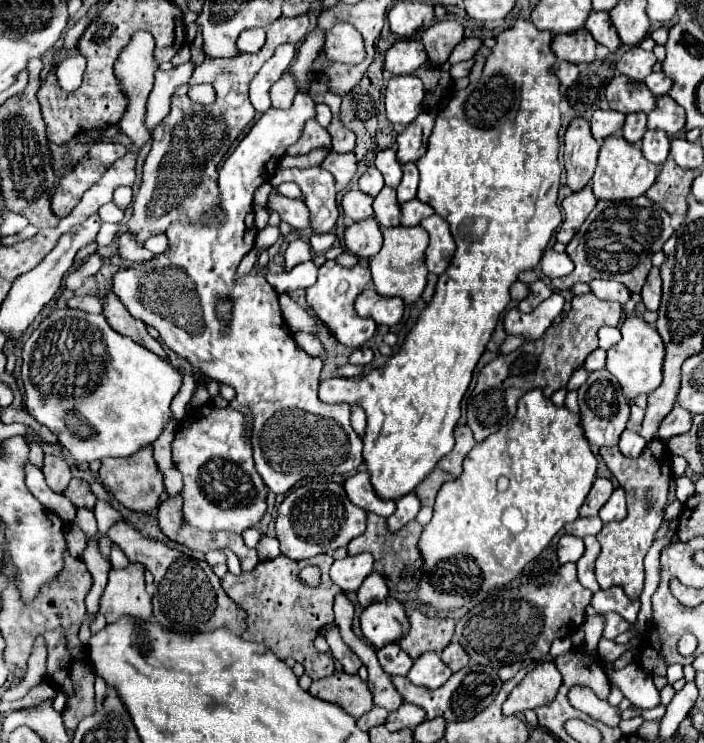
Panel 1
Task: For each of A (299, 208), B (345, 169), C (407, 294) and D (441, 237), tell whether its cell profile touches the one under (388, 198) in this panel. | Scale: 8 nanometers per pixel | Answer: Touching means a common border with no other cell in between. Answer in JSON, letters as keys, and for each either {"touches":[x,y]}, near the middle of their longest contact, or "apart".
{"A":"apart","B":"apart","C":{"touches":[391,226]},"D":"apart"}

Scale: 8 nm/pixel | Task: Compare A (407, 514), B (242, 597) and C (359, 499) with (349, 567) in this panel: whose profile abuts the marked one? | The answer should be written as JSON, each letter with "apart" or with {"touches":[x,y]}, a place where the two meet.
{"A":"apart","B":{"touches":[331,578]},"C":"apart"}

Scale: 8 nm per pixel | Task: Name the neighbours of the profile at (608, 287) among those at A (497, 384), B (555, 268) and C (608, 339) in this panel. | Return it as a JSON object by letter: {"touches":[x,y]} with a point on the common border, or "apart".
{"A":{"touches":[604,299]},"B":"apart","C":"apart"}

